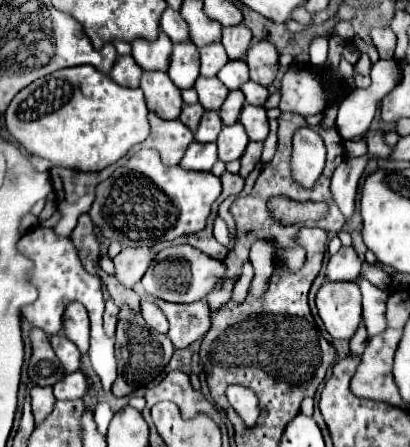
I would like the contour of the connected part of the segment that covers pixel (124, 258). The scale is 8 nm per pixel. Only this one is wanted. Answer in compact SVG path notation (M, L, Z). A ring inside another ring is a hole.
M124 248L114 258L118 282L126 288L132 288L136 282L140 282L154 256L156 254L152 248Z

